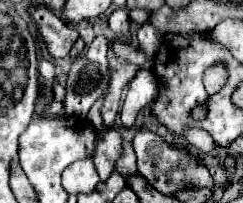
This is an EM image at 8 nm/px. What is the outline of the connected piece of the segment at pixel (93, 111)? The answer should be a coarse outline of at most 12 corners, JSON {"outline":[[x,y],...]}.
{"outline":[[104,96],[94,102],[88,112],[88,120],[96,126],[100,134],[102,130],[102,116],[100,108],[104,102]]}

